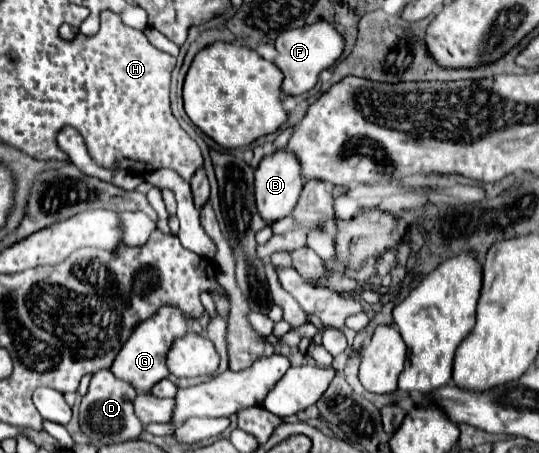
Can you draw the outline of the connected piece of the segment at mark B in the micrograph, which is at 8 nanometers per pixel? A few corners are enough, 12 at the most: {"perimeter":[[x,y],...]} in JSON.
{"perimeter":[[285,150],[255,170],[255,204],[269,226],[289,216],[303,178]]}

